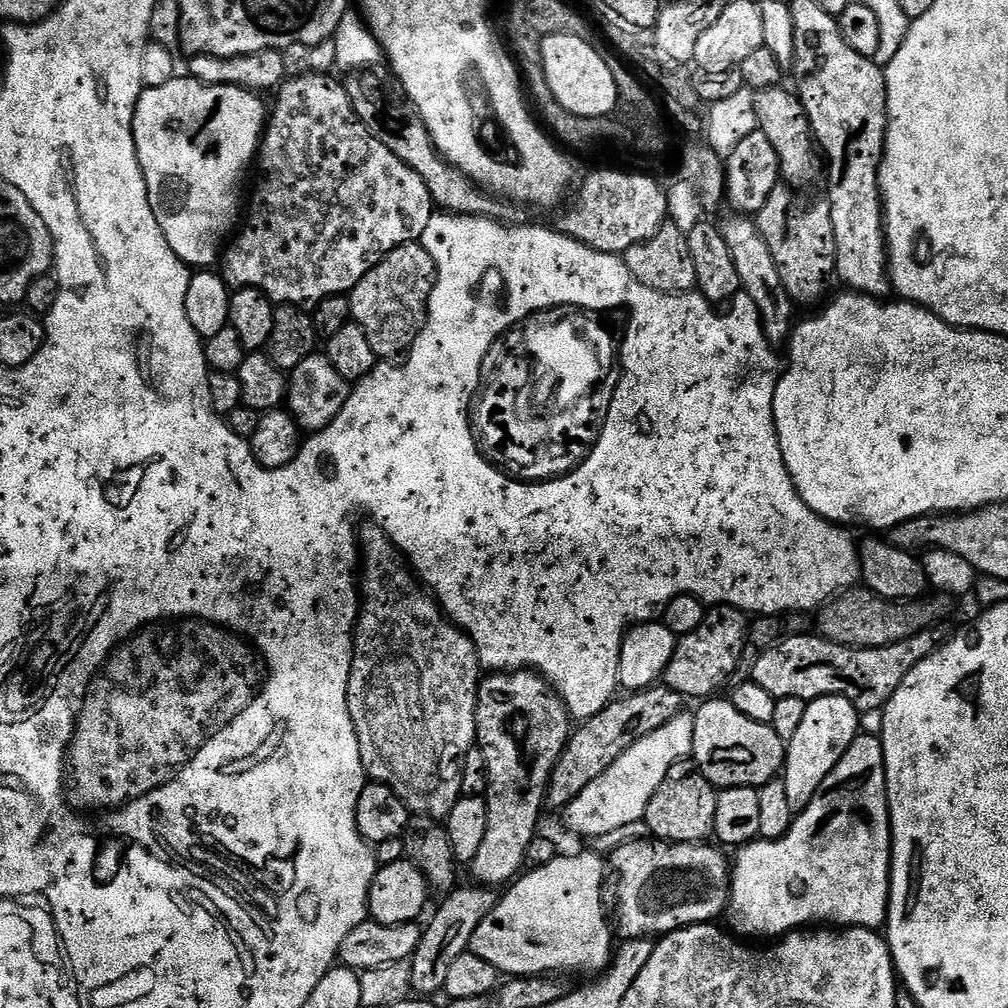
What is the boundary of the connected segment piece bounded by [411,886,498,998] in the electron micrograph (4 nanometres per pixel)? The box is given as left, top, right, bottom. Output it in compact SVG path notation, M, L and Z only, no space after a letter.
M471 886L457 887L447 893L440 904L440 909L432 916L432 921L423 925L416 952L412 955L412 992L424 998L435 997L443 993L446 973L450 970L450 962L469 951L468 943L482 918L494 910L498 896L491 887Z

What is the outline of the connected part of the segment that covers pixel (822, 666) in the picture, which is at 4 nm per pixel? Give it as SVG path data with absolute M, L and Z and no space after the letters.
M944 626L927 628L919 632L914 638L906 638L894 646L885 648L851 648L845 644L835 644L832 640L825 640L819 634L789 634L772 648L766 649L757 656L755 662L750 665L750 679L758 686L763 686L769 694L774 694L777 700L782 698L802 698L803 700L817 700L823 696L841 696L855 706L857 712L867 714L875 710L883 709L884 705L902 686L902 678L918 666L934 650L940 647L950 635L949 629Z

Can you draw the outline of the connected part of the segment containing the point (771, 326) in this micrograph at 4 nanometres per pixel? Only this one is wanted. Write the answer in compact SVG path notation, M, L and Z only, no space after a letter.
M732 214L725 224L719 225L722 238L726 238L726 246L730 246L730 254L734 257L734 266L738 269L738 278L743 295L754 302L760 311L762 330L768 343L773 346L787 345L794 327L792 315L798 311L797 305L786 294L786 286L782 286L782 278L778 278L778 266L774 266L774 258L770 255L770 246L766 246L766 238L758 230L755 219L744 214Z

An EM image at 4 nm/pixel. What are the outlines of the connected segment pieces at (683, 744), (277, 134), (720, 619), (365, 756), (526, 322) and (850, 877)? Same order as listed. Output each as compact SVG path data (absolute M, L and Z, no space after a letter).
M682 710L670 718L670 722L658 726L658 730L635 740L612 766L594 778L594 782L590 782L586 790L582 790L582 794L578 794L578 798L563 809L565 826L580 836L608 836L622 828L616 837L619 843L647 839L650 830L643 820L646 806L650 798L654 798L654 790L662 786L662 778L666 778L670 766L691 757L695 721L691 711Z
M308 72L305 76L285 79L275 93L276 105L271 105L270 115L266 121L264 135L258 149L258 168L256 189L252 192L252 209L247 209L246 219L242 227L231 237L230 243L222 252L222 275L229 289L257 288L262 290L277 305L294 304L297 306L315 306L328 296L343 296L362 282L362 278L377 262L384 259L394 249L404 244L419 241L420 235L426 230L426 222L434 214L434 205L430 190L426 190L426 182L402 158L398 158L358 118L352 109L350 98L346 94L343 83L338 79L331 80L328 76L319 76L316 72Z
M729 604L715 605L705 615L698 630L677 639L673 657L664 670L662 683L689 701L703 702L715 697L719 693L716 691L735 674L736 667L741 667L749 631L750 620L744 611Z
M379 526L371 527L364 529L361 527L358 532L358 544L362 549L362 563L358 568L358 591L362 603L360 614L356 617L356 630L352 641L352 669L348 683L350 718L354 722L354 730L360 743L360 757L364 763L365 773L375 783L390 786L390 790L394 790L394 794L402 798L409 813L431 816L434 820L443 821L450 814L450 810L454 810L456 801L462 795L462 765L466 754L476 744L476 689L480 687L482 679L480 656L476 653L472 639L444 615L443 608L421 587L413 569L406 563L405 557L392 543L392 539Z
M563 300L561 304L543 304L524 312L524 316L516 316L509 324L504 324L496 336L492 336L492 344L484 348L484 356L480 356L480 364L476 368L476 380L468 395L468 404L464 404L464 428L468 428L468 440L472 440L472 449L480 461L488 464L500 480L507 484L520 484L520 488L548 488L548 484L564 484L564 479L574 472L580 472L587 460L596 456L596 448L600 448L600 440L604 440L604 432L608 432L608 416L612 416L612 404L616 404L616 396L620 393L620 384L624 384L624 376L628 376L628 364L624 364L624 348L628 348L628 332L632 332L632 320L636 320L636 308L626 302L608 304L608 308L592 308L592 304L572 304Z
M865 734L857 735L856 741L851 744L846 750L846 754L842 754L842 758L838 762L838 766L834 766L834 770L830 770L830 774L826 774L826 778L822 782L822 786L818 786L818 790L814 794L814 798L809 802L808 805L804 807L804 811L799 813L793 819L790 830L785 836L779 836L777 840L765 840L763 838L757 838L750 844L743 845L739 849L740 852L734 856L734 863L730 868L730 887L728 890L728 907L726 909L727 915L732 915L732 928L731 931L735 933L737 937L748 938L744 936L772 936L768 938L779 938L781 936L788 935L789 932L794 932L803 929L805 926L816 926L816 924L821 920L821 925L824 926L847 926L850 928L871 928L873 930L880 930L885 927L888 918L888 898L890 895L890 889L892 887L892 815L888 813L888 787L886 786L886 770L884 769L884 746L879 735L876 736L864 736Z

